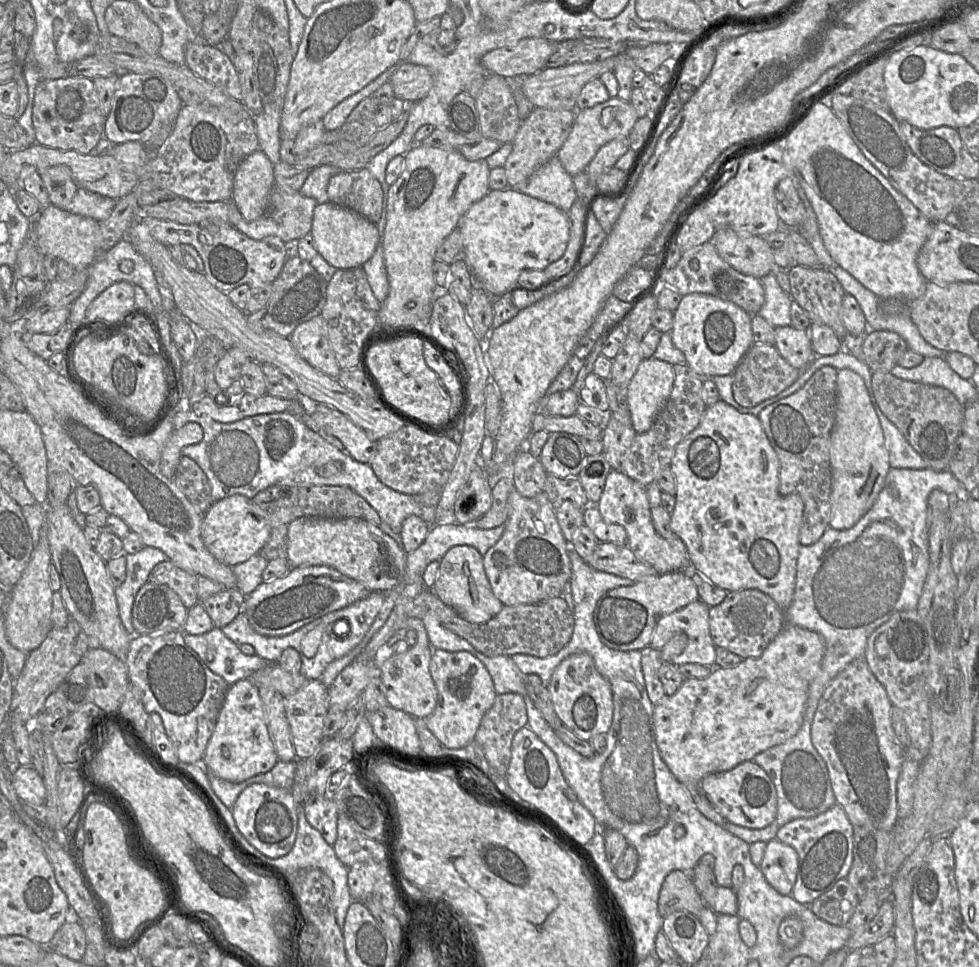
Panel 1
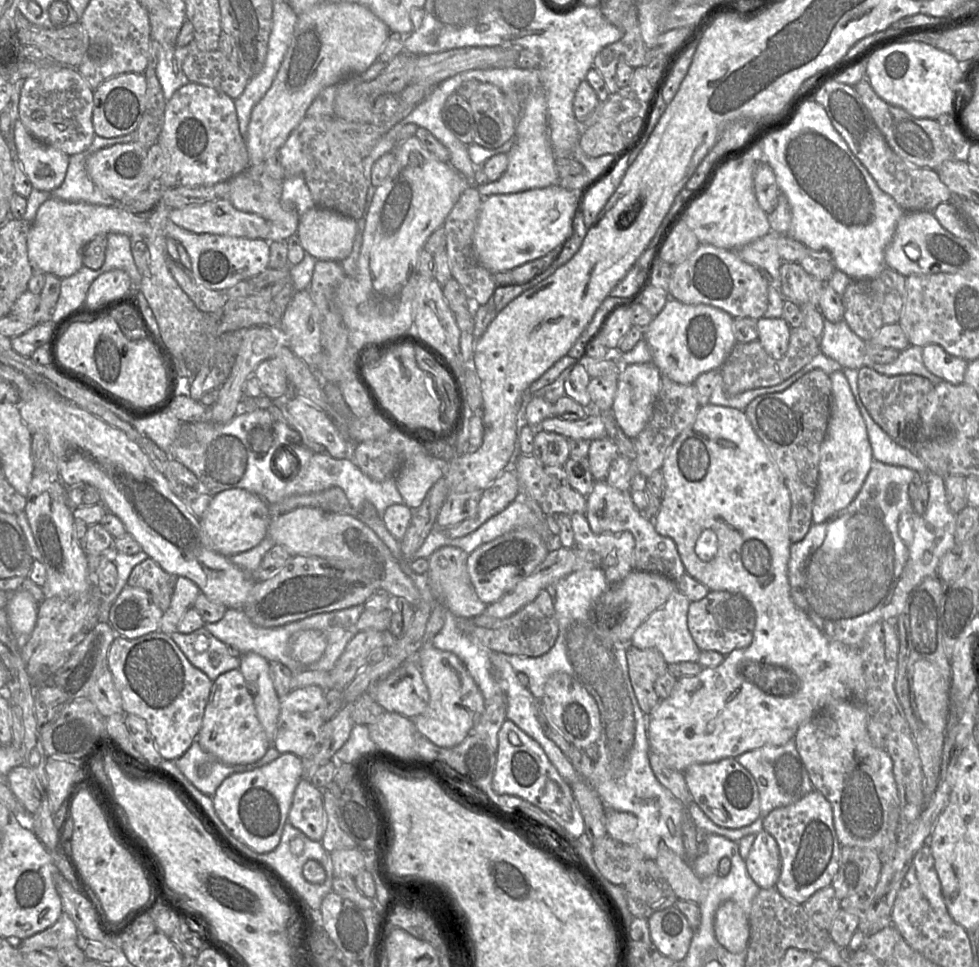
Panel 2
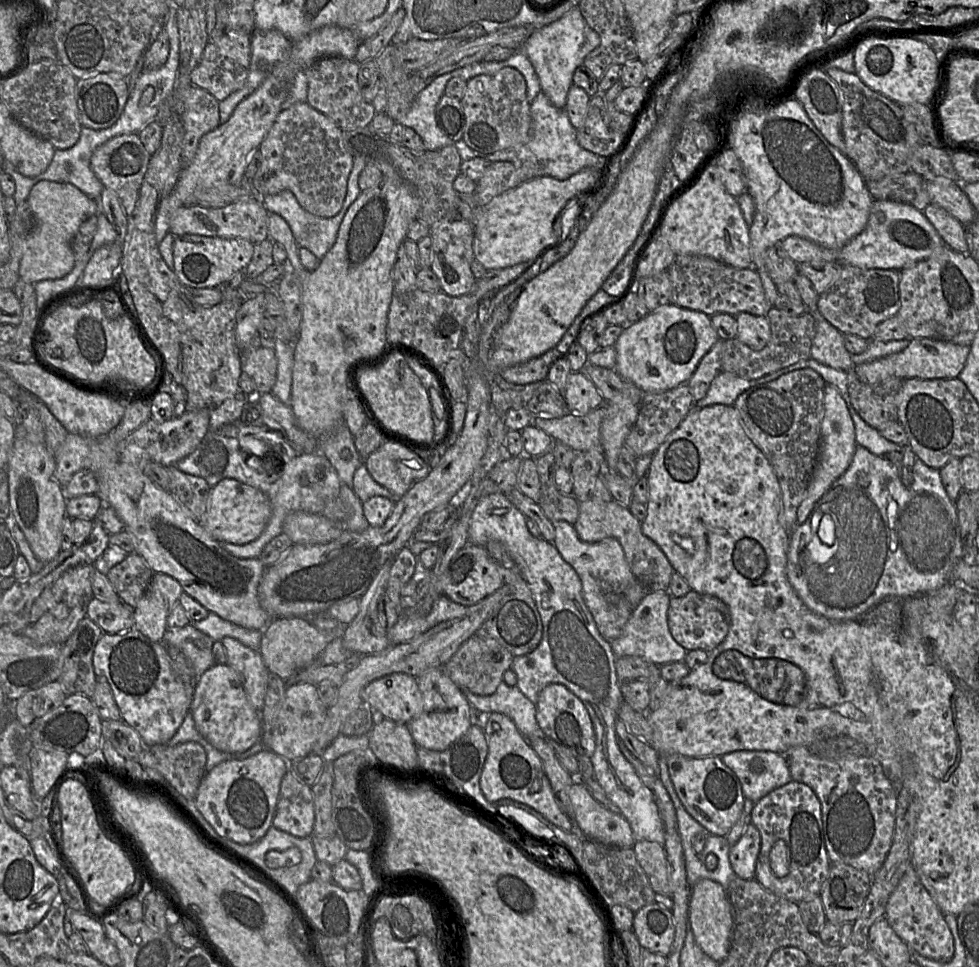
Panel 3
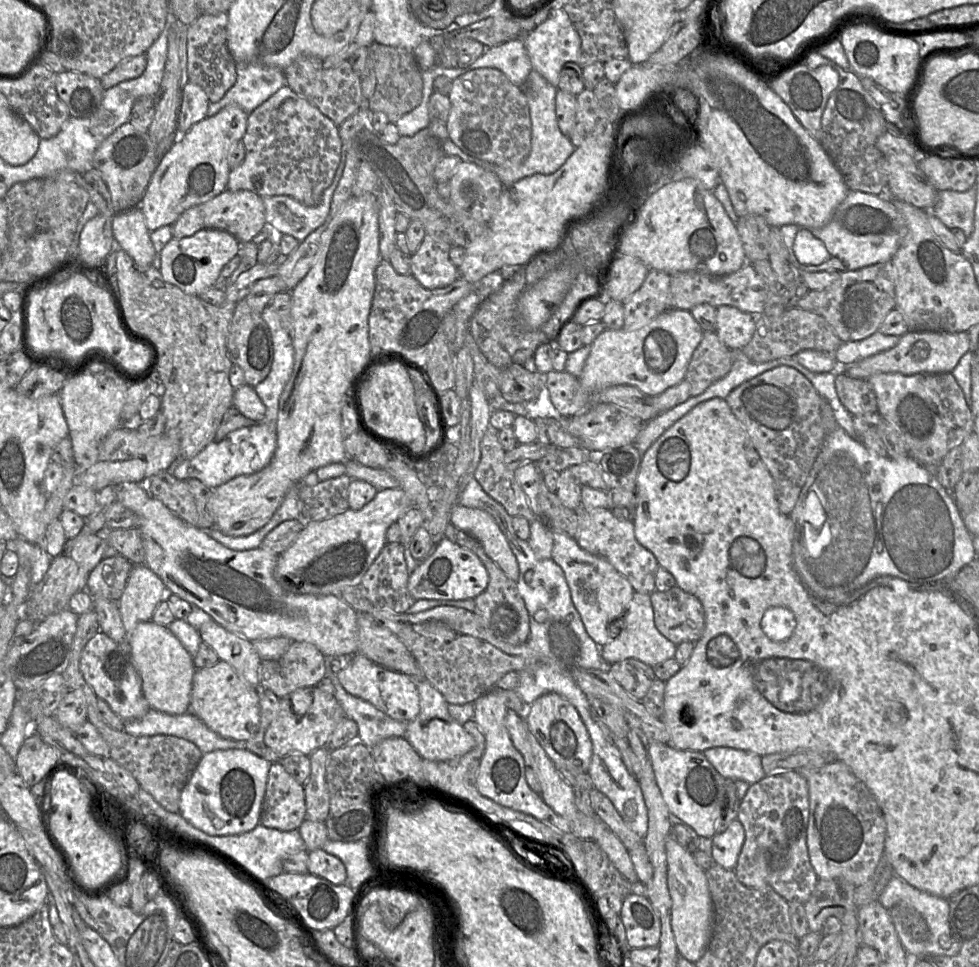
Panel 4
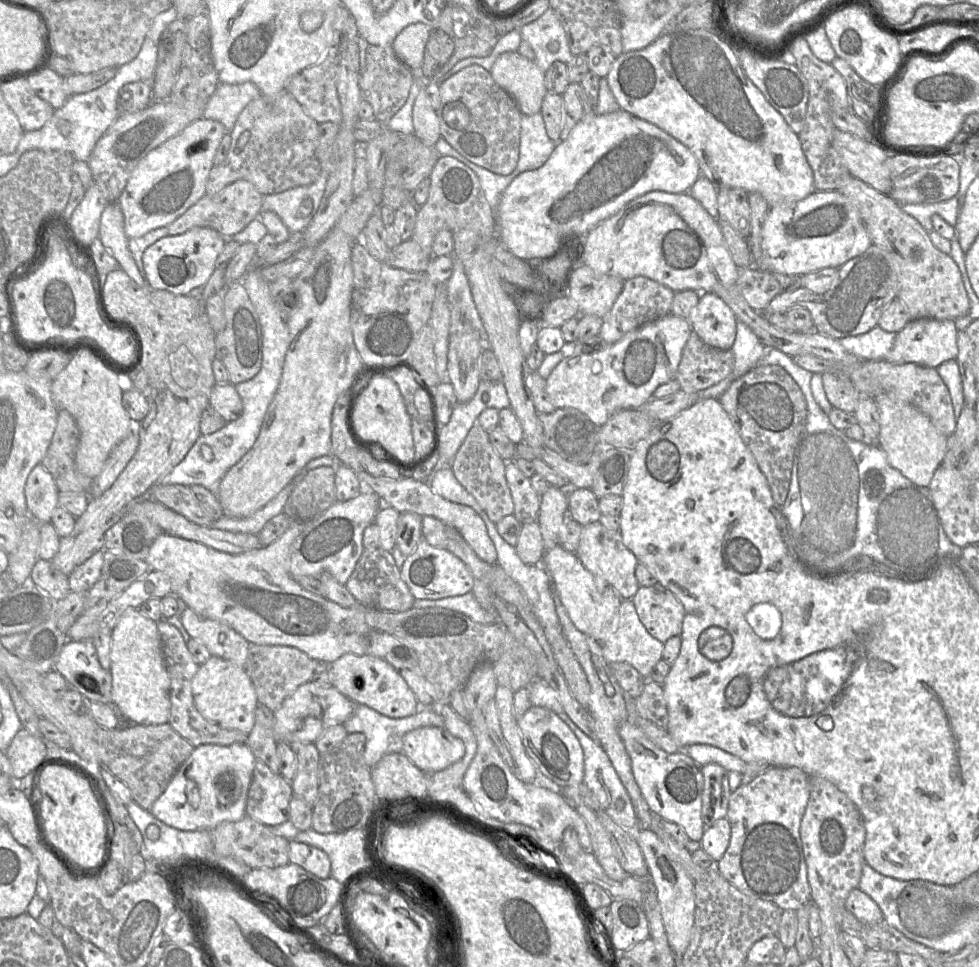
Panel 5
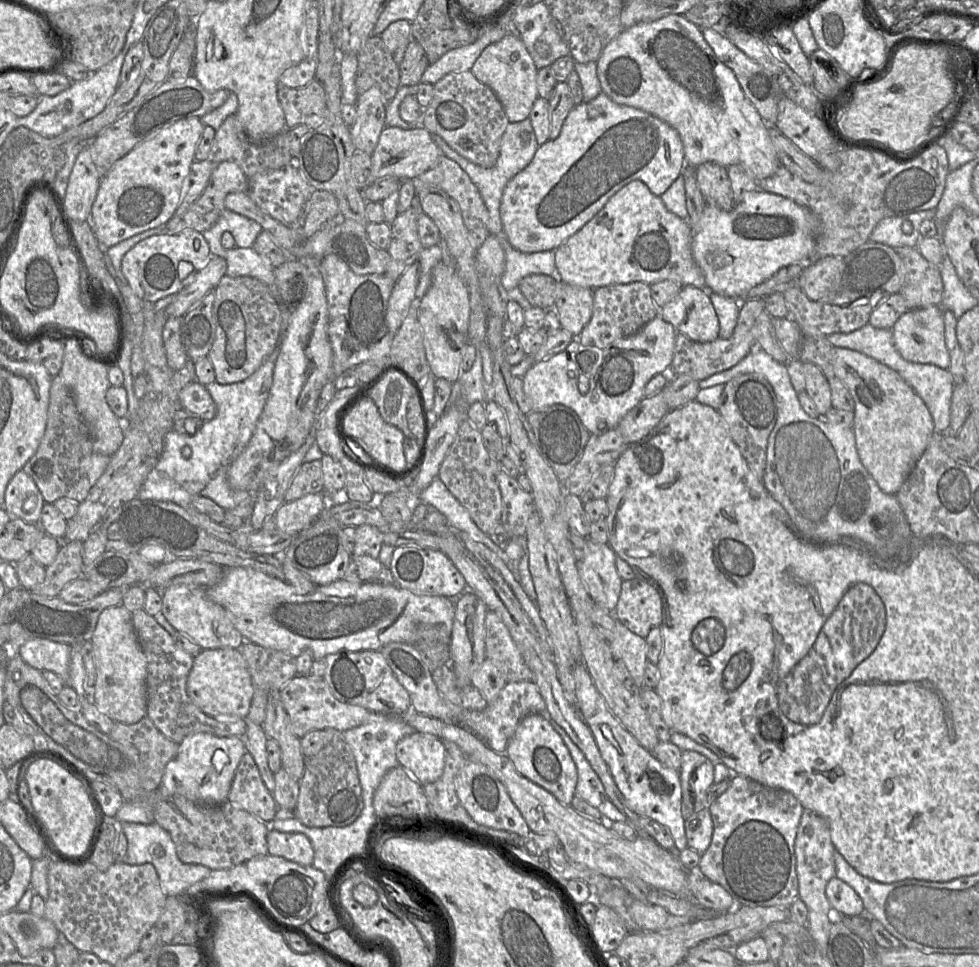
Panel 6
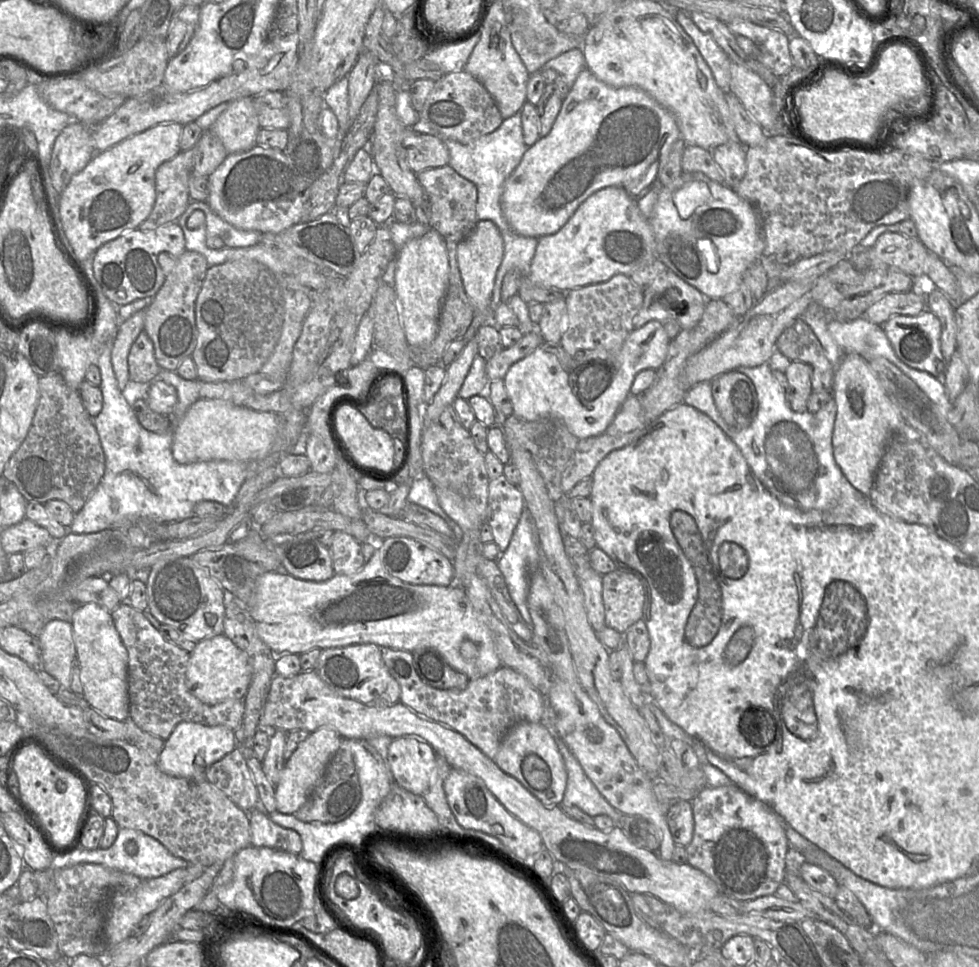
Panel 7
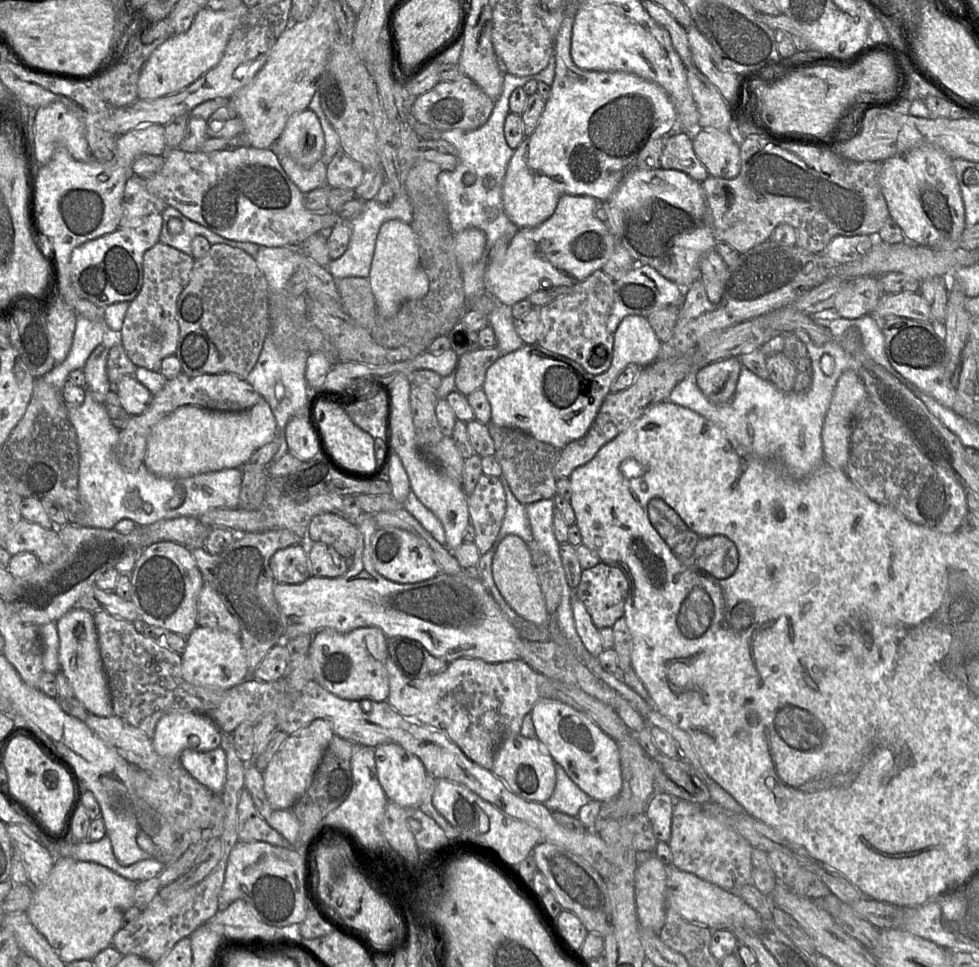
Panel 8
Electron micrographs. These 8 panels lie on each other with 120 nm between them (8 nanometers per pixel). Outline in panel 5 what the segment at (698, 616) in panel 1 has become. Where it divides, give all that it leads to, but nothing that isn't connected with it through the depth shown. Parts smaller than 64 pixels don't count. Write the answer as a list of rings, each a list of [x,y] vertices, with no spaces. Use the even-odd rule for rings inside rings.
[[[632,599],[622,601],[617,629],[602,644],[602,653],[609,663],[625,662],[648,678],[655,664],[662,659],[664,643],[651,636],[637,615]]]

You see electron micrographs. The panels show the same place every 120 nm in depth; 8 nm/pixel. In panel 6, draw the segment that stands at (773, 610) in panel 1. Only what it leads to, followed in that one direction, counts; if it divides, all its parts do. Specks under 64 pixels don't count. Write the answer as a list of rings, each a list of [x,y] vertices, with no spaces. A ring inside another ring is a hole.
[[[644,577],[623,580],[613,615],[630,631],[646,638],[651,629],[660,628],[663,622],[661,595]]]

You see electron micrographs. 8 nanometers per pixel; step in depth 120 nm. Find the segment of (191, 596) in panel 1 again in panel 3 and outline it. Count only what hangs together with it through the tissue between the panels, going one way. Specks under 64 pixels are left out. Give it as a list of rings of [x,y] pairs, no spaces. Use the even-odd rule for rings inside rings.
[[[131,553],[106,574],[120,600],[134,608],[146,592],[154,572],[137,553]]]

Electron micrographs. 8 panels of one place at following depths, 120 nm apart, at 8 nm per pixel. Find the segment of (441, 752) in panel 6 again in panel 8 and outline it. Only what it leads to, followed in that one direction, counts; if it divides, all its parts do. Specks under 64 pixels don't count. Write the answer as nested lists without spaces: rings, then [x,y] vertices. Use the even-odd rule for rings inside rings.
[[[386,743],[375,748],[375,765],[389,802],[419,808],[427,772],[417,756],[396,743]]]

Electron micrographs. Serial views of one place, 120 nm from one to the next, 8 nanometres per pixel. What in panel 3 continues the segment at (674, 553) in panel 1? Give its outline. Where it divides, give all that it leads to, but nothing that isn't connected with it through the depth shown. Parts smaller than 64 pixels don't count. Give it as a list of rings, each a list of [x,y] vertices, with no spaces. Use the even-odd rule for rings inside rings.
[[[589,497],[580,502],[579,516],[574,527],[579,538],[586,543],[596,543],[608,538],[618,540],[635,579],[649,591],[667,590],[674,569],[661,548],[643,534],[641,521],[633,516],[626,506],[614,500],[605,502]]]

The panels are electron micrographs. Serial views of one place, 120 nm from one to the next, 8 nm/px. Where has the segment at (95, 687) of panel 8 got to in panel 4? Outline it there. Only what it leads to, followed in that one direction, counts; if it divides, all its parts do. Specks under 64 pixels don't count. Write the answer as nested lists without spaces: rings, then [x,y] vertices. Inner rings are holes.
[[[154,621],[140,622],[127,635],[126,642],[132,662],[141,678],[143,695],[150,708],[171,715],[190,711],[196,667],[193,657],[168,627]]]

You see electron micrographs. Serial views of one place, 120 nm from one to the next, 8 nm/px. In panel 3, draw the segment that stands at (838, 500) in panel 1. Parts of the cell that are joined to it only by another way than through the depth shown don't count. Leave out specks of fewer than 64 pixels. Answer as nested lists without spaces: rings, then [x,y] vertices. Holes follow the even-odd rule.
[[[826,384],[824,390],[824,416],[821,424],[819,452],[808,489],[798,508],[798,525],[805,522],[824,493],[847,470],[851,464],[856,446],[855,427],[846,403],[835,386]]]

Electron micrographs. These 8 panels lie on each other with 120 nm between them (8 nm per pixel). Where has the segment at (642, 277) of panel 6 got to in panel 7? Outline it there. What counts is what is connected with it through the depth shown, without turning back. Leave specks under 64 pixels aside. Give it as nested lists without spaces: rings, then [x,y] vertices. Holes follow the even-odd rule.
[[[607,187],[592,194],[578,207],[569,221],[557,233],[537,239],[538,242],[536,251],[530,264],[530,268],[528,272],[523,275],[523,277],[527,277],[537,285],[558,289],[562,292],[568,292],[576,288],[608,281],[615,275],[622,274],[629,276],[631,273],[643,267],[648,262],[652,262],[653,260],[655,260],[655,238],[653,230],[651,228],[648,216],[644,215],[639,208],[638,199],[639,197],[633,197],[622,187]]]

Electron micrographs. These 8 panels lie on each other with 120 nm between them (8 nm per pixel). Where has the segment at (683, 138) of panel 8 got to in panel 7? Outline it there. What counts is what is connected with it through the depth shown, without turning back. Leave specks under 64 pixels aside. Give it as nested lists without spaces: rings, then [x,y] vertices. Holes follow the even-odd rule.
[[[685,145],[681,165],[683,172],[701,173],[718,184],[725,184],[724,176],[709,150]]]

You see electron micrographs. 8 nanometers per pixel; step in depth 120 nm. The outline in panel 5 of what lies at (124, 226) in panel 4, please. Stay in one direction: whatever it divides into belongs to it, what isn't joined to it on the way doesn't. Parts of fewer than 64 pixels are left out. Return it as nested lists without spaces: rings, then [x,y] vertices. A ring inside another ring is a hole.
[[[110,203],[101,216],[98,237],[106,250],[117,260],[118,266],[138,285],[148,285],[143,271],[129,249],[129,238],[125,233],[124,215],[116,203]]]

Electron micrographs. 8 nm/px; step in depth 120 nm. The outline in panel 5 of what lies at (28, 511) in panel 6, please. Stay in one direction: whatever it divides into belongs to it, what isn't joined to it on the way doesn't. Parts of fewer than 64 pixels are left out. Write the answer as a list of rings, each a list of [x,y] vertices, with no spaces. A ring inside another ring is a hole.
[[[38,464],[29,474],[25,498],[30,516],[40,524],[49,523],[58,506],[59,490],[52,475]]]

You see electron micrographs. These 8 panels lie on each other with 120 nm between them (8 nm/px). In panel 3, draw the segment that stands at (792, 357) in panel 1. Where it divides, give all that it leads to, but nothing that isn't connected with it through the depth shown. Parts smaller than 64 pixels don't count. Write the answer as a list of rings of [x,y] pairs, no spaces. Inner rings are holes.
[[[738,313],[734,318],[737,322],[735,339],[753,350],[761,350],[767,345],[771,337],[771,331],[766,316]]]

